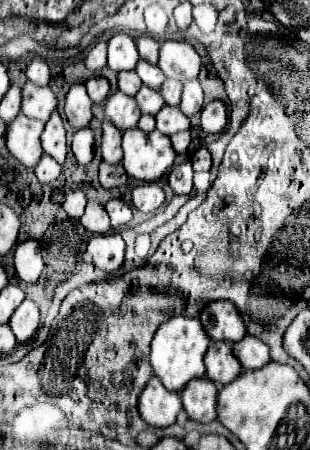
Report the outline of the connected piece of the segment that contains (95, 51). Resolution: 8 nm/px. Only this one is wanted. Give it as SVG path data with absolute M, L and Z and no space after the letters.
M98 42L98 44L90 46L90 50L88 50L86 58L84 58L84 64L92 72L104 68L106 66L106 42Z

